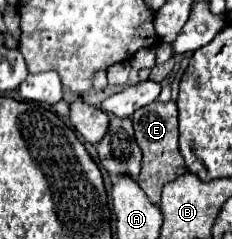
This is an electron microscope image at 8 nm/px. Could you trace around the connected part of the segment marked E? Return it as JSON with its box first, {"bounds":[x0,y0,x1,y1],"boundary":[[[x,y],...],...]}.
{"bounds":[132,100,188,204],"boundary":[[[156,100],[156,102],[140,108],[132,116],[132,122],[134,122],[134,132],[136,132],[136,142],[142,150],[142,170],[136,178],[136,182],[146,192],[150,202],[158,204],[162,186],[166,182],[174,180],[176,176],[188,172],[184,158],[178,156],[178,108],[176,108],[176,102],[174,100],[168,100],[168,102]]]}

